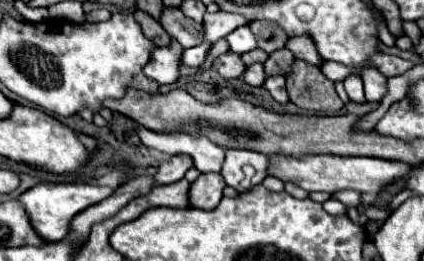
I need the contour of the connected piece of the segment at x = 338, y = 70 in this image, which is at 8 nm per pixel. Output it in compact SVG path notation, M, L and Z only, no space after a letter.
M324 62L322 64L322 72L324 72L324 76L328 76L332 82L344 82L348 76L352 76L352 74L356 74L356 76L360 76L360 70L358 68L350 68L350 66L344 66L344 64L340 64L340 62Z

